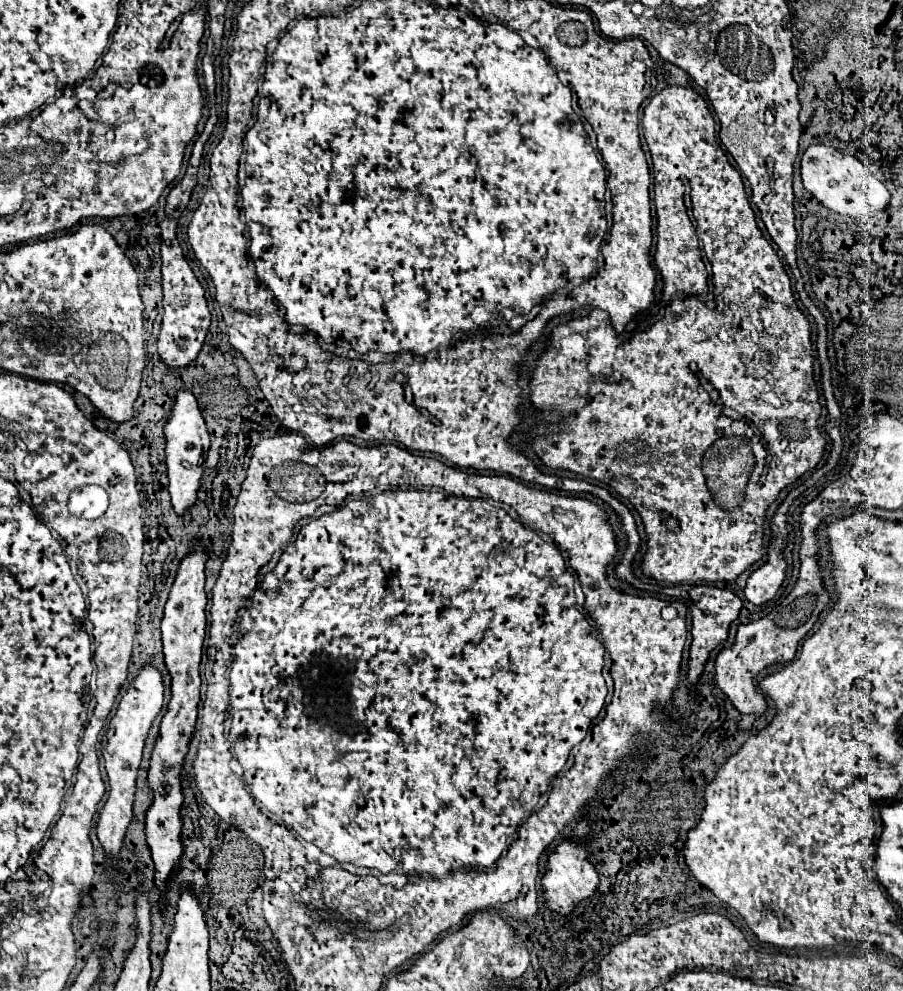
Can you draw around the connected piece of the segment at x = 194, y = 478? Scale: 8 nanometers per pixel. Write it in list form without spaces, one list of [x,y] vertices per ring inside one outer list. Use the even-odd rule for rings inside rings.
[[[178,391],[172,407],[172,415],[164,425],[164,435],[166,435],[166,465],[168,465],[168,481],[170,481],[168,489],[172,495],[174,511],[178,513],[178,517],[182,517],[198,501],[204,455],[210,449],[210,433],[206,429],[202,411],[190,391]]]

